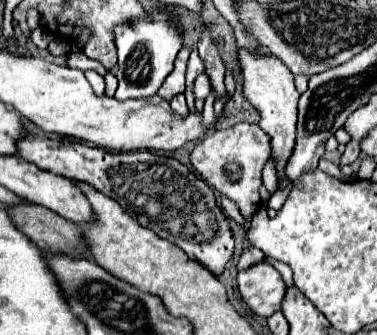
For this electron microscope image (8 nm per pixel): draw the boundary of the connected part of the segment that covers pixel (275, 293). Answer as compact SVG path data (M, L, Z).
M266 261L240 271L238 289L248 307L260 317L270 317L272 313L282 309L280 305L286 293L286 285L282 281L282 275Z

